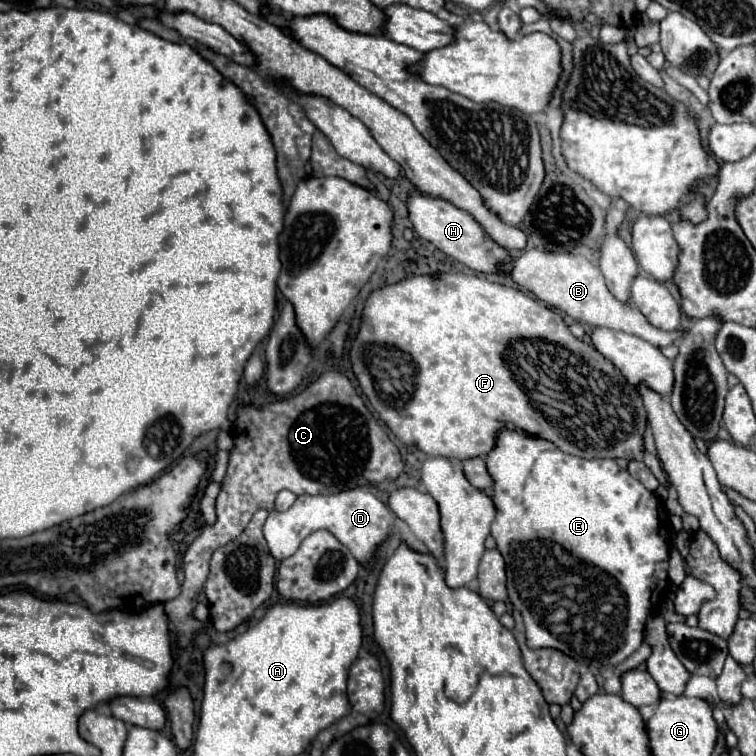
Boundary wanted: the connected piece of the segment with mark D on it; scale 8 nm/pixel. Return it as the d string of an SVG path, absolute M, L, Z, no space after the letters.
M362 488L344 490L330 496L298 496L298 500L286 512L270 510L262 532L264 532L264 540L268 544L270 554L276 560L284 560L298 550L300 542L308 534L322 528L330 530L352 552L358 564L364 566L366 570L374 568L376 564L374 554L380 548L380 544L388 536L398 534L394 514L388 510L388 506L382 504L372 492L366 492Z

